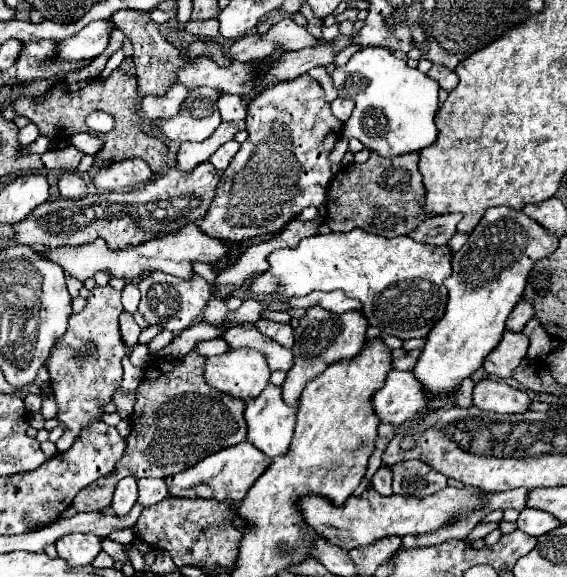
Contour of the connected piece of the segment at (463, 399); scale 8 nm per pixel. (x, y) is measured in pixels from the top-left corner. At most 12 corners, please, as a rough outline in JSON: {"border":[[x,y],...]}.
{"border":[[470,377],[457,390],[455,405],[468,408],[473,405],[475,383]]}

